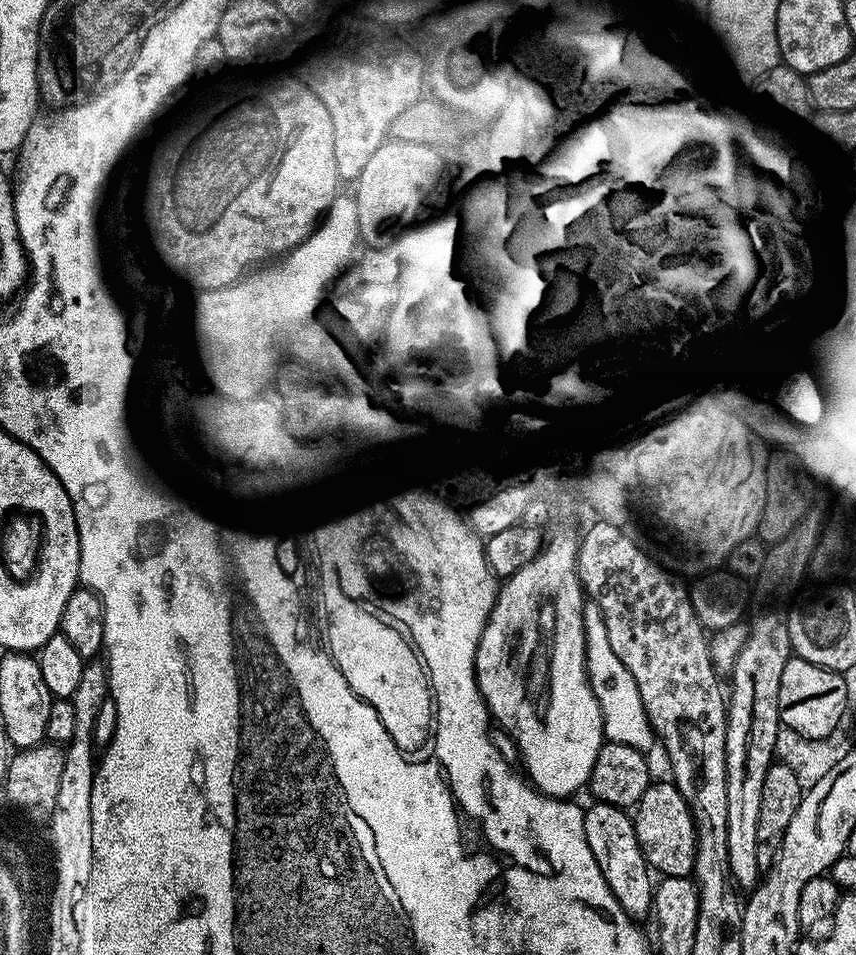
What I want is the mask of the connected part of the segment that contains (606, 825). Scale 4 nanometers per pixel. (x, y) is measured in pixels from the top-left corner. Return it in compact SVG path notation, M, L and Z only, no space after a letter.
M592 802L584 813L584 829L586 846L590 846L590 854L594 854L594 862L598 862L598 870L602 870L606 886L610 886L610 894L618 898L618 906L637 922L644 922L647 916L649 919L654 908L654 879L642 854L642 846L638 846L633 817L625 809Z

